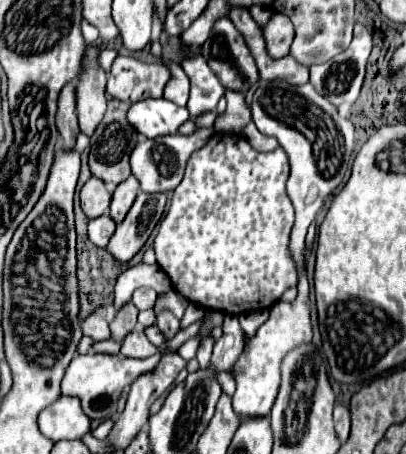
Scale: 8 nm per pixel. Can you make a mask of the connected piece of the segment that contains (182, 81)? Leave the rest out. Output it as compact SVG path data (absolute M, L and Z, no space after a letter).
M169 61L165 65L169 65L169 69L173 69L173 81L165 87L165 95L163 97L169 99L169 101L173 101L175 105L185 107L187 105L187 99L189 99L189 79L183 73L181 65L177 65L173 61Z

